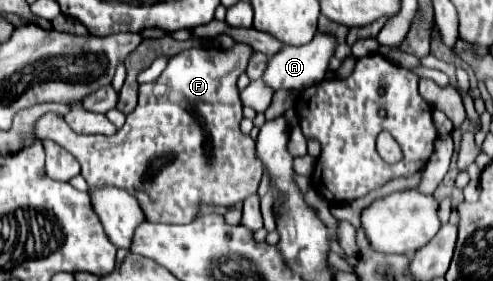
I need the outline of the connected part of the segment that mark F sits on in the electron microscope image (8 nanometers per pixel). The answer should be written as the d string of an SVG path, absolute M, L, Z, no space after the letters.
M237 41L229 49L187 49L169 59L169 65L159 79L139 87L139 103L127 115L123 129L119 129L115 135L79 135L57 113L45 113L39 121L35 121L35 137L51 139L63 149L71 151L71 155L75 155L81 163L81 175L89 183L89 189L99 185L125 187L137 197L147 221L183 225L201 215L199 205L203 203L233 207L257 193L263 175L261 161L255 161L255 141L249 135L243 135L239 129L243 113L237 77L247 69L253 53L255 51L251 45Z

